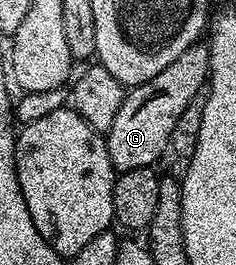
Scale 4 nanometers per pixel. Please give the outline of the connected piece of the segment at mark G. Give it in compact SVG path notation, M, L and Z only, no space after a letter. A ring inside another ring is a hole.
M198 41L183 49L163 73L155 73L151 81L126 94L123 105L119 105L119 113L115 113L115 121L111 121L111 129L105 135L114 172L152 168L160 161L161 154L169 151L171 132L175 130L183 109L191 105L191 97L203 90L209 78L209 47L203 44Z

